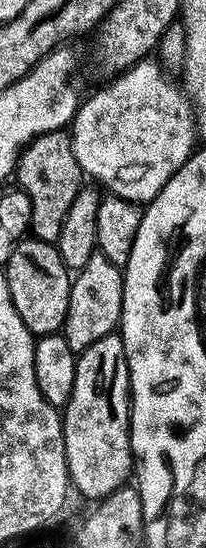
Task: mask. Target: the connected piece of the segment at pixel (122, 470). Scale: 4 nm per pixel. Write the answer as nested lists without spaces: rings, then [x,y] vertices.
[[[118,332],[99,338],[78,354],[72,391],[61,414],[72,488],[92,501],[105,499],[128,482],[135,465],[130,449],[129,370]]]

